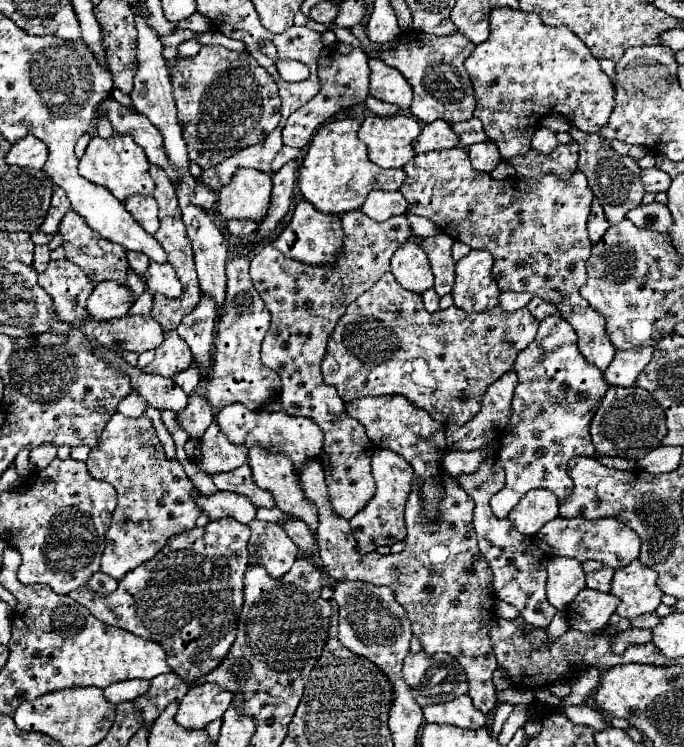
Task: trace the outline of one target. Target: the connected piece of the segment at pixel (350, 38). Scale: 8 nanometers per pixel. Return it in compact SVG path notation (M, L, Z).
M333 23L329 25L329 29L333 29L333 31L335 31L335 35L337 35L337 39L339 39L339 41L345 41L345 43L355 45L355 47L359 47L359 45L361 45L361 43L359 43L359 39L357 39L349 29L339 29L339 27L335 27Z

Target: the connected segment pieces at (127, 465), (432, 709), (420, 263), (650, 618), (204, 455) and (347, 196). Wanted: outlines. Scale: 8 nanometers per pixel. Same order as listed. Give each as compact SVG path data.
M115 413L101 433L101 443L91 449L87 467L93 477L111 483L117 491L117 507L111 515L101 559L103 573L93 573L85 585L93 593L109 595L117 589L117 581L121 581L129 571L153 559L169 537L195 527L195 521L201 515L201 507L197 507L199 489L187 477L177 457L165 457L155 429L145 415L131 419Z
M461 695L439 705L427 705L423 707L423 715L427 723L449 723L465 729L479 729L487 721L487 717L473 707L469 695Z
M411 239L395 251L391 257L391 273L401 287L413 293L425 293L433 287L433 273L427 253L417 245L417 239Z
M649 613L649 615L641 615L641 617L637 617L637 619L633 619L631 623L635 625L635 627L647 627L647 629L653 629L655 625L657 625L657 621L661 621L663 617L659 617L657 613Z
M213 421L201 437L201 457L195 459L195 465L213 477L223 471L233 471L243 463L247 463L247 447L229 443Z
M337 119L323 125L315 133L299 169L299 189L317 211L343 215L347 211L359 209L371 191L399 191L403 185L405 171L377 167L367 157L367 147L363 141L359 141L357 131L359 123L355 119Z

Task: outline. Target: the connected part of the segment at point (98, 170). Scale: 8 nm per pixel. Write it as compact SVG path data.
M113 135L109 139L93 137L79 161L79 175L95 185L109 189L119 201L125 201L133 195L151 195L155 187L153 179L149 177L147 155L129 135Z

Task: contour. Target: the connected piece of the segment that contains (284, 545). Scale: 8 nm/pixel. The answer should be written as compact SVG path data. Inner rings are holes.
M255 519L249 523L249 563L261 563L271 577L285 575L297 559L297 545L279 523Z

